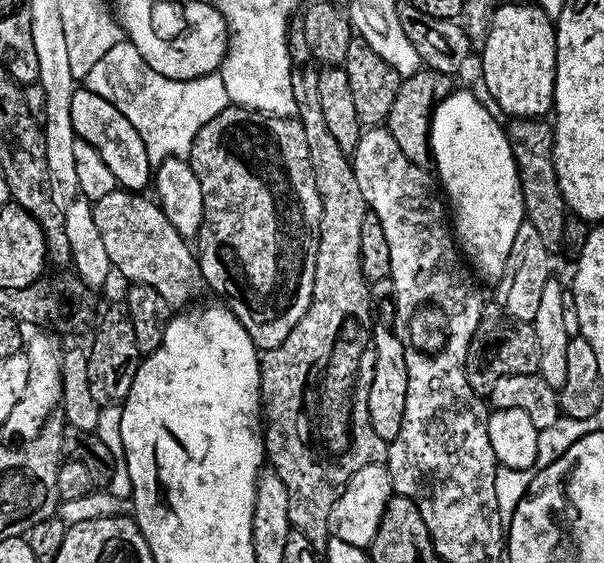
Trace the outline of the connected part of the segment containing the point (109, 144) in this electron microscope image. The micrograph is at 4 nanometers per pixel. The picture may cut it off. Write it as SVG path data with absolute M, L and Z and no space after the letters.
M86 86L77 87L70 98L70 122L74 122L77 137L90 142L90 146L94 146L98 154L102 154L102 162L110 166L121 189L143 193L147 184L149 187L150 165L146 146L138 130L134 130L128 119L113 104L106 102L106 98L98 98L98 94L94 94Z

